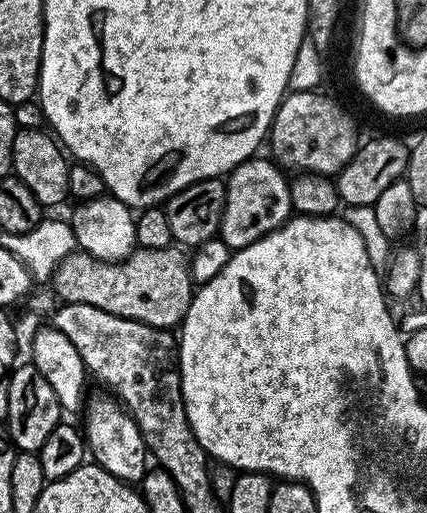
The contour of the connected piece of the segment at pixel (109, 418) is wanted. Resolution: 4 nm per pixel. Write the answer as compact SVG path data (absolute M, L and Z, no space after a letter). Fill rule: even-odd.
M109 394L106 395L100 396L99 399L92 400L93 398L91 398L84 407L84 416L86 415L84 438L89 454L92 456L93 462L103 467L108 473L112 473L112 477L131 485L141 484L148 470L146 442L140 429L124 410L121 402Z

